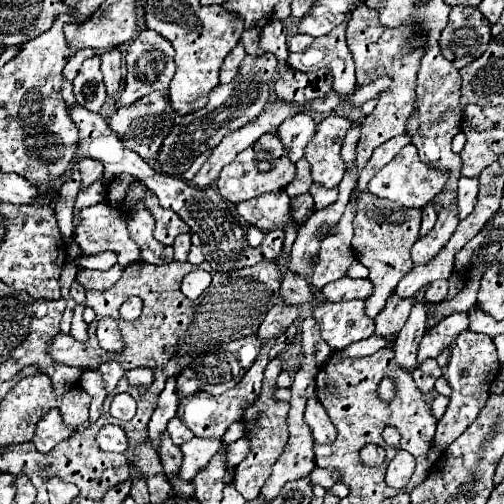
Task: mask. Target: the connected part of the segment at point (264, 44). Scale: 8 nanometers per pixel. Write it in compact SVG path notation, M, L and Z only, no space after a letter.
M274 19L266 23L262 35L260 35L260 47L264 51L272 51L278 59L278 63L284 63L284 59L288 57L288 45L286 45L286 29L282 25L282 21Z

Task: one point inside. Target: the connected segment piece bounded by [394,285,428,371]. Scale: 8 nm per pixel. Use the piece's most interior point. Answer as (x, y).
(407, 341)

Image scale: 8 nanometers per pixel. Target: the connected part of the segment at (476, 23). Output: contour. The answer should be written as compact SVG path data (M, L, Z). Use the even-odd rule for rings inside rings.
M454 7L450 21L440 35L442 55L456 67L462 69L476 61L492 39L492 25L482 17L478 9Z

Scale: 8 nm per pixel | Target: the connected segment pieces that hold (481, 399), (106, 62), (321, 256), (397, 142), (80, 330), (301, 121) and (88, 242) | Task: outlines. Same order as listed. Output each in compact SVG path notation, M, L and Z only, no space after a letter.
M472 331L460 333L458 341L450 345L450 359L442 371L444 371L444 379L452 387L452 395L450 395L450 405L444 417L438 421L436 435L432 441L432 447L440 451L444 451L450 443L454 443L466 431L466 427L478 417L480 409L486 405L490 397L490 383L496 379L500 371L500 361L496 357L496 345L492 337L476 335Z
M106 49L100 53L102 59L102 73L104 73L104 83L106 91L110 97L116 97L120 91L120 49Z
M348 203L342 219L338 221L338 233L322 241L310 283L316 291L320 291L330 281L344 277L350 263L354 261L354 253L350 247L352 219L354 219L354 203Z
M400 135L400 137L394 137L392 141L386 141L384 145L380 145L374 153L372 153L372 157L370 157L370 161L364 165L364 169L362 169L362 173L360 173L360 189L362 191L368 191L368 181L384 167L384 165L388 165L394 157L396 157L396 153L404 147L404 145L408 145L410 143L410 137L408 135Z
M76 305L74 319L72 319L72 331L70 331L70 335L74 335L76 341L88 341L88 325L82 319L82 311L84 311L84 305Z
M296 113L290 121L282 121L278 127L280 141L284 143L292 163L304 157L304 147L316 133L316 121L308 113Z
M96 203L96 205L84 207L78 213L78 223L74 229L74 241L88 255L102 253L102 251L114 251L118 255L118 263L124 267L134 263L134 261L140 261L140 247L130 239L130 233L126 227L126 217L120 211L110 209L110 205L106 205L106 203Z

